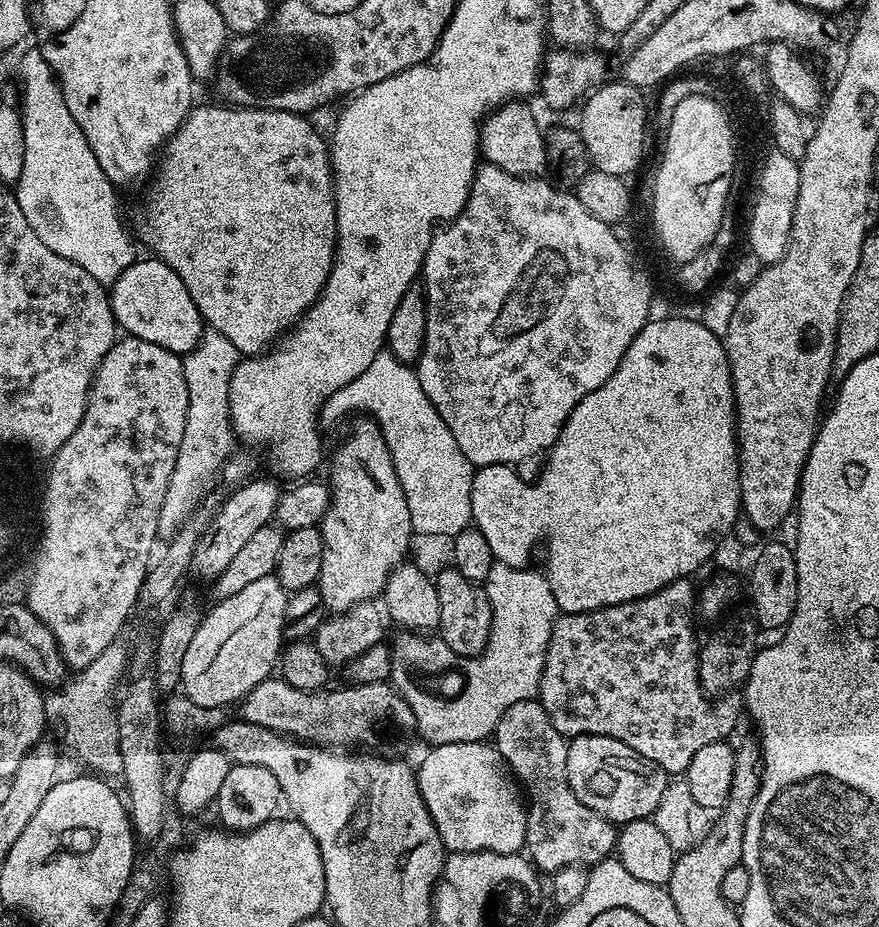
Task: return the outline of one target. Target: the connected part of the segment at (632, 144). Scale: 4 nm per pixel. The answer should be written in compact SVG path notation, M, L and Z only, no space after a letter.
M612 83L601 84L583 101L584 113L580 116L578 131L585 142L588 159L595 171L628 178L631 177L631 172L639 166L640 159L644 156L644 135L648 132L648 112L644 109L645 93L641 89L635 88L633 84Z

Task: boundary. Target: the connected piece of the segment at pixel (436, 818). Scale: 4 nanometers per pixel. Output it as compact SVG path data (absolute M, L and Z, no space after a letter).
M485 741L437 744L427 750L416 784L445 849L449 853L519 853L524 848L527 807L500 752Z

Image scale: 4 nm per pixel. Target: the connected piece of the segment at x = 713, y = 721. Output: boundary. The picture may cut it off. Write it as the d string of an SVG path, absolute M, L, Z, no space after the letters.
M691 579L675 580L662 590L630 602L593 612L557 615L544 659L538 699L554 730L566 738L609 736L650 758L669 774L688 771L694 754L710 742L728 740L745 711L739 691L713 699L700 685L700 658L696 640L698 592Z

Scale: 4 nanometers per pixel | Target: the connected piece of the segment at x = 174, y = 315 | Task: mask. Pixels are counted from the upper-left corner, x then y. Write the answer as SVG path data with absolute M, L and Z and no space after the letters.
M155 258L147 259L137 259L111 284L108 305L112 308L113 318L127 335L136 336L139 340L154 342L177 354L194 350L200 342L200 335L206 328L200 319L199 310L196 309L190 298L190 290L186 290L186 286L182 286L182 278L178 278L178 274L174 274L174 270L170 270L170 266L166 266L161 260Z

